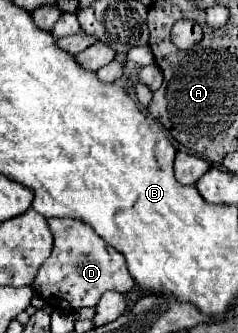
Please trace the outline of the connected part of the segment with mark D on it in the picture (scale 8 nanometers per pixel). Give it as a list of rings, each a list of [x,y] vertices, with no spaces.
[[[49,219],[47,221],[55,245],[51,257],[41,265],[33,289],[47,301],[49,307],[75,313],[79,307],[93,307],[107,289],[131,291],[135,281],[127,271],[127,261],[109,243],[105,243],[91,225],[77,219]]]

